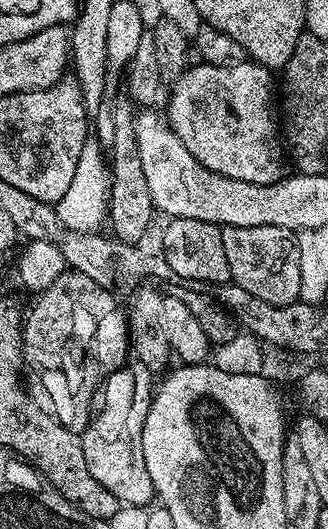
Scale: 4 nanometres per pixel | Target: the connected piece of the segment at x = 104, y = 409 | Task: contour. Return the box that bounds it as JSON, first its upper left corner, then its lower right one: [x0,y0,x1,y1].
[80,360,155,506]

